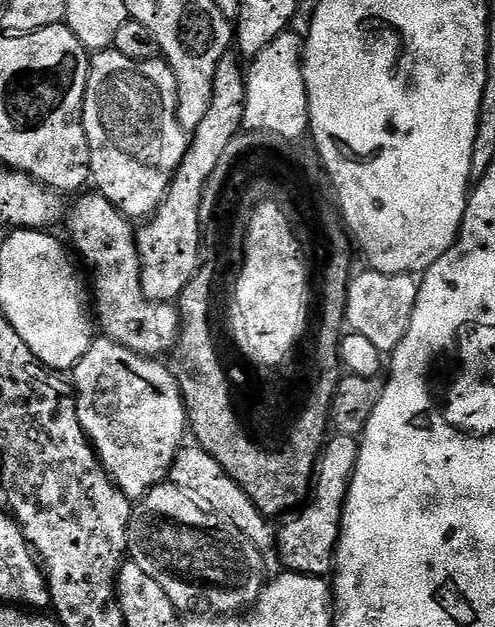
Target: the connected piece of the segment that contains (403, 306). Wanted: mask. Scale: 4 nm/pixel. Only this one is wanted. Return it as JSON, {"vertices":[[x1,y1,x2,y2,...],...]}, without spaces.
{"vertices":[[365,269,365,272,354,274,349,281,345,321,348,330,359,337,367,337,375,349,383,353,392,353,407,337,411,317,415,313,418,280,412,274,388,275,382,271]]}

